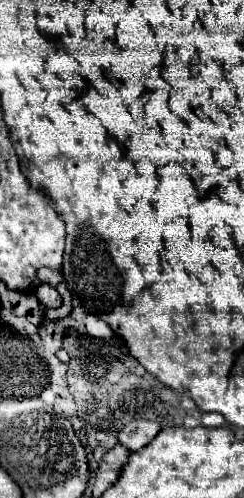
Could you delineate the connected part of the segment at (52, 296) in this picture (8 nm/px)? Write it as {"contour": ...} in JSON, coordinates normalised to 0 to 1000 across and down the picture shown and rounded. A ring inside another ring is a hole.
{"contour":[[[189,568],[156,572],[156,576],[139,580],[139,592],[156,596],[156,604],[164,604],[180,616],[246,616],[246,612],[254,612],[254,596],[246,596],[246,588],[230,584],[230,576],[213,576],[213,572],[189,572]]]}

